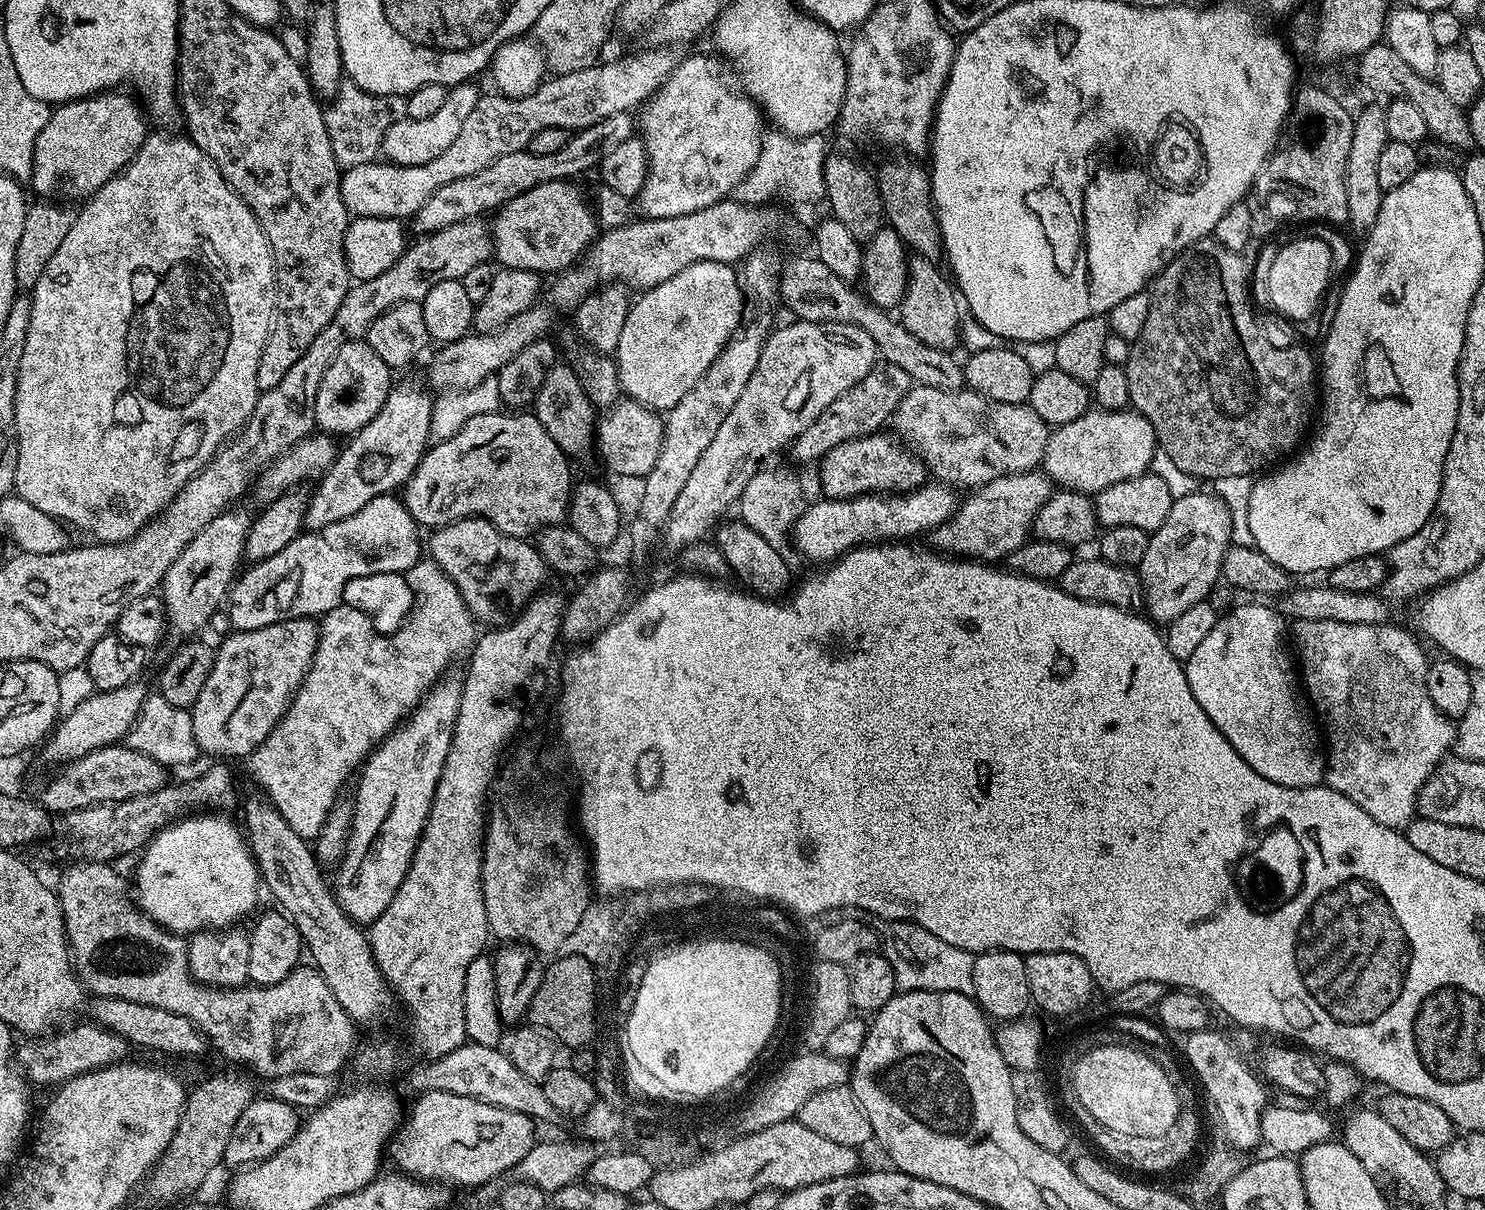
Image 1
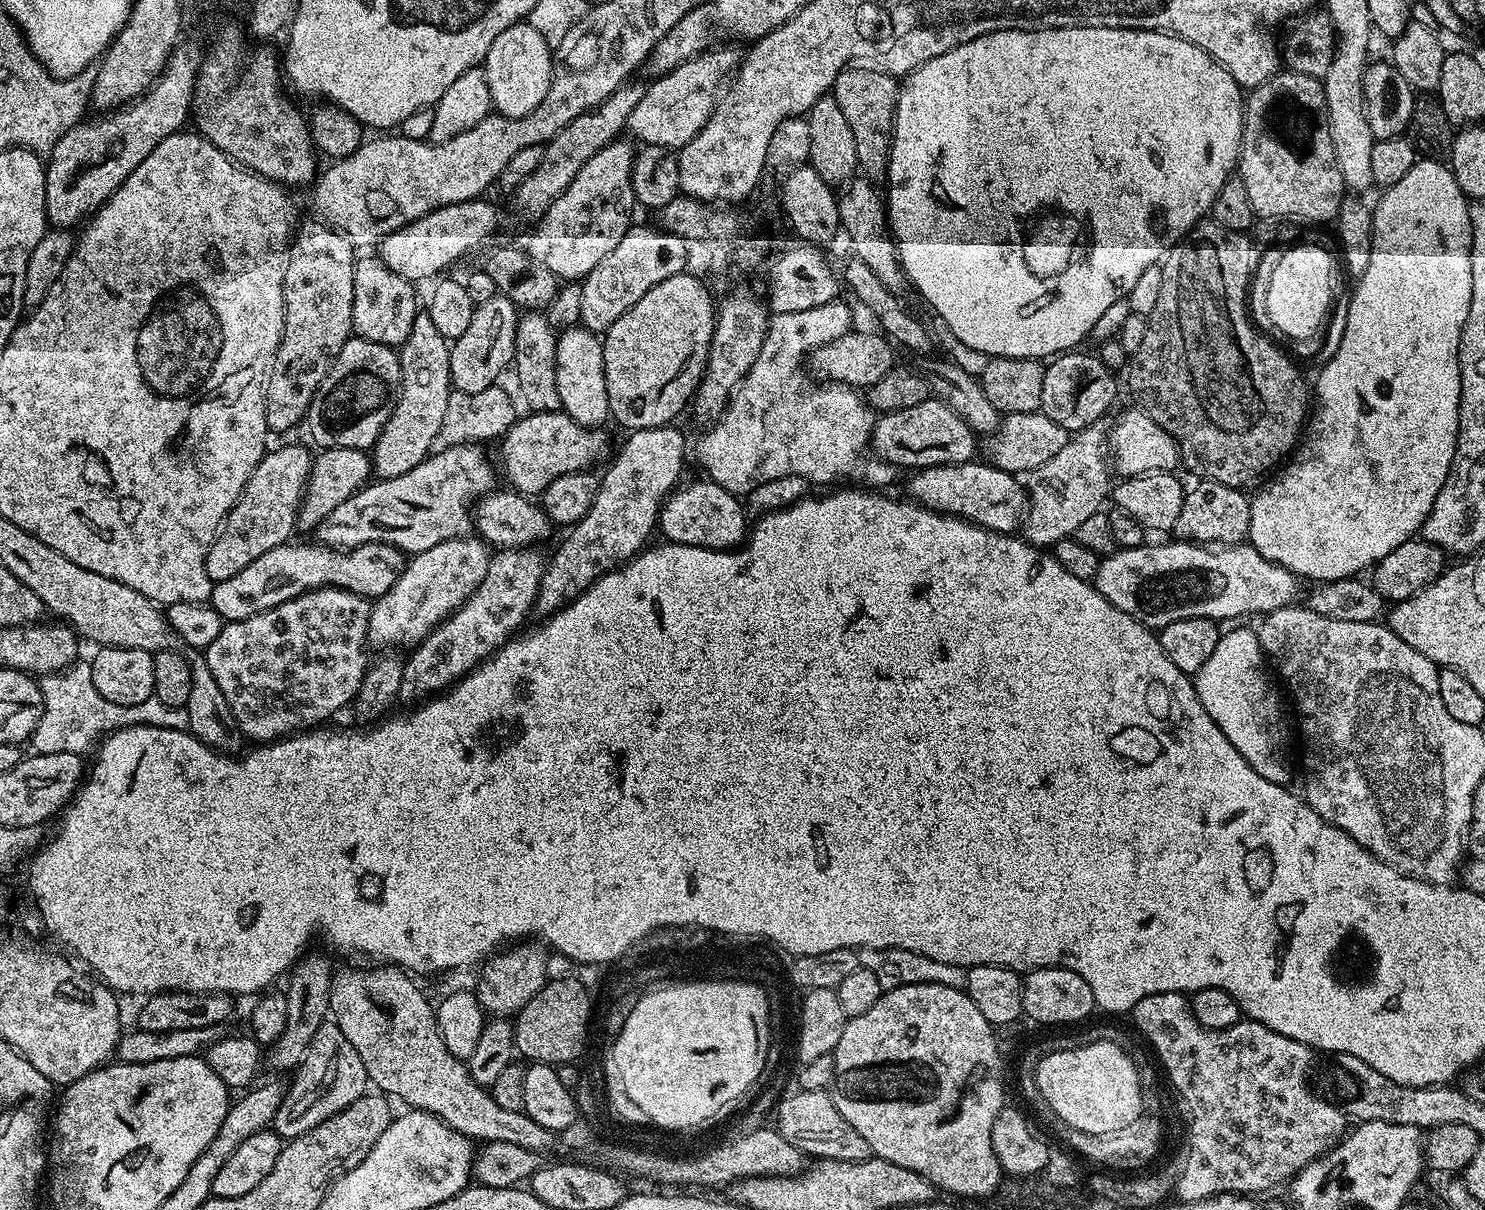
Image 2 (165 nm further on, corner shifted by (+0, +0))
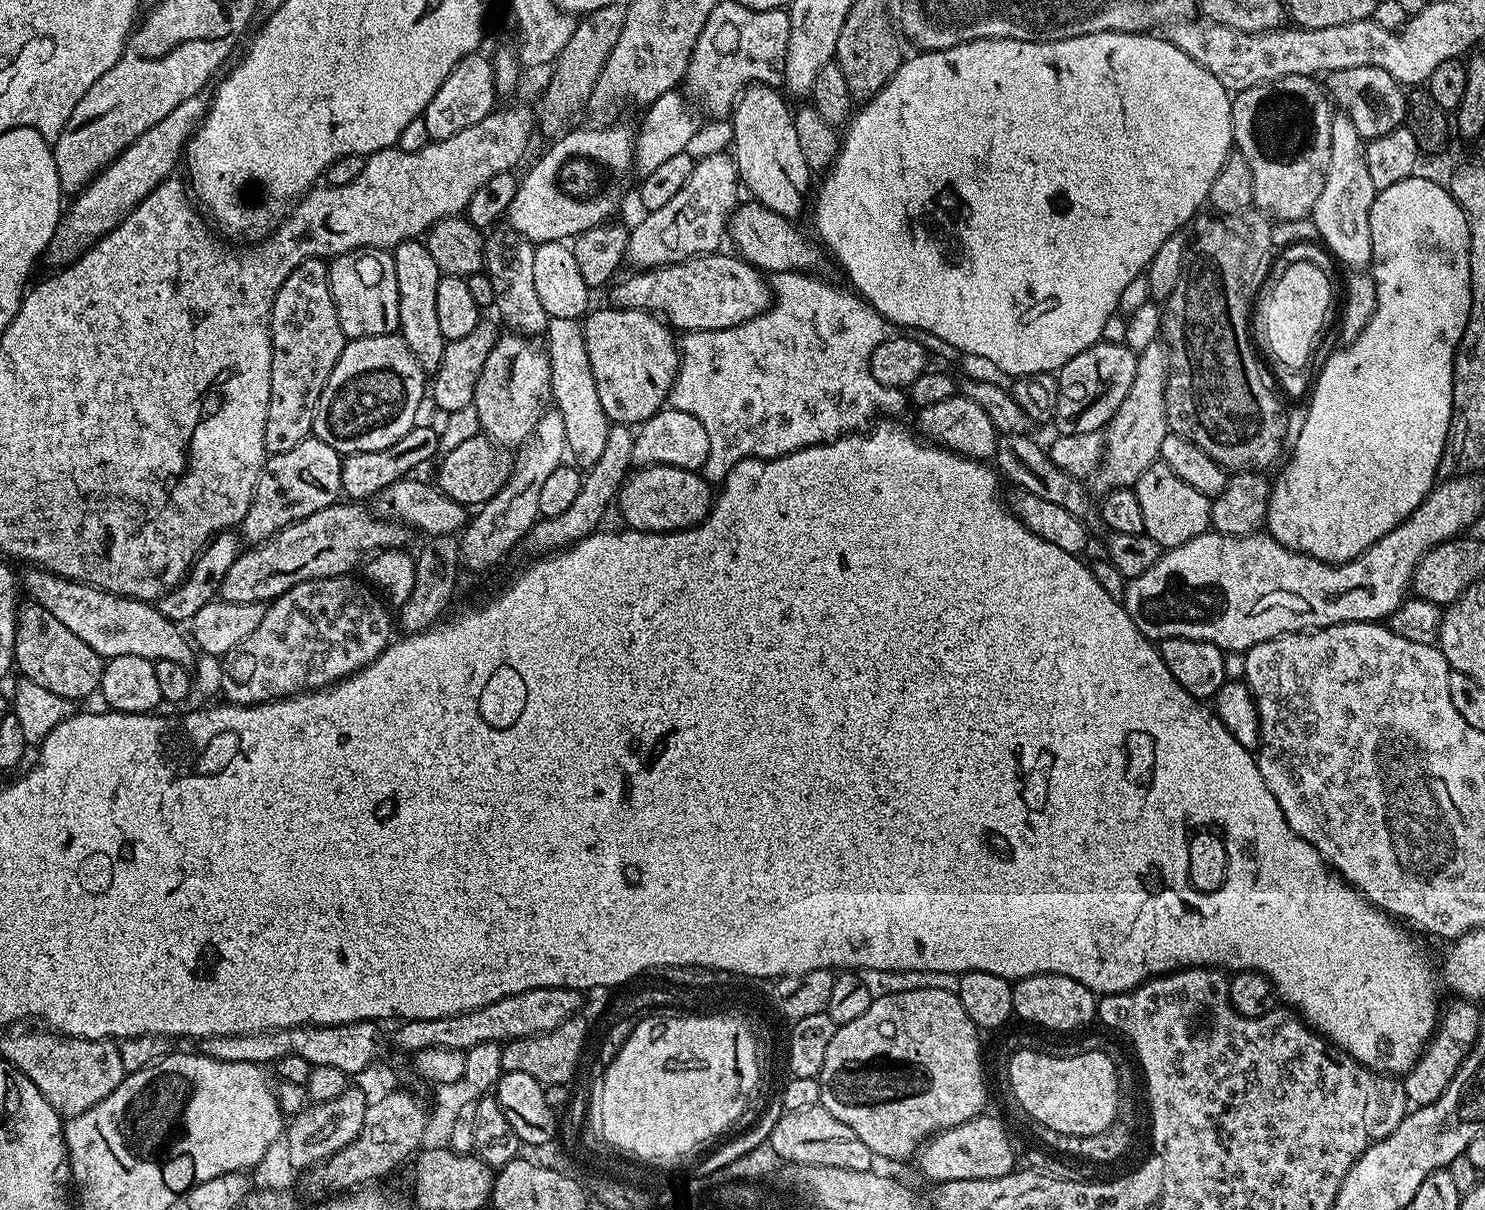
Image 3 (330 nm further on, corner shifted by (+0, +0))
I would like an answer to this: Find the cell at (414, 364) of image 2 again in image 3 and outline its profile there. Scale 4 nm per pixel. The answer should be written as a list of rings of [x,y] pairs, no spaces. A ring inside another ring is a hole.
[[[419,239],[403,240],[392,252],[394,270],[398,274],[398,335],[410,346],[410,354],[418,358],[425,373],[434,374],[440,368],[445,339],[438,326],[438,282],[442,273],[430,250]]]

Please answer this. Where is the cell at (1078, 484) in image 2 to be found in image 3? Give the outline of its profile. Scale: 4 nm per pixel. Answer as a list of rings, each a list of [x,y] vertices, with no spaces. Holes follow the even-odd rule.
[[[1157,342],[1146,346],[1136,357],[1134,382],[1130,382],[1130,391],[1126,398],[1122,398],[1122,406],[1118,406],[1112,415],[1112,421],[1106,425],[1104,432],[1104,457],[1100,460],[1100,467],[1094,473],[1094,481],[1103,490],[1114,488],[1132,488],[1146,474],[1152,464],[1160,460],[1162,438],[1170,434],[1168,415],[1166,414],[1166,386],[1168,385],[1168,349],[1163,343]]]

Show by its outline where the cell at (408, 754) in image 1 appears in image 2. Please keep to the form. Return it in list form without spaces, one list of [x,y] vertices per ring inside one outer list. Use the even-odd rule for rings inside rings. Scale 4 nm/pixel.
[[[535,547],[499,549],[489,559],[486,578],[482,578],[482,582],[476,587],[474,594],[470,594],[468,601],[459,610],[446,617],[425,640],[421,640],[419,644],[411,649],[412,657],[409,655],[404,661],[400,700],[420,702],[425,698],[443,693],[461,680],[462,677],[475,670],[482,661],[494,655],[503,644],[513,639],[525,627],[523,624],[524,619],[528,616],[528,611],[530,613],[533,611],[538,586],[542,582],[545,563],[546,556],[543,556],[540,550]]]

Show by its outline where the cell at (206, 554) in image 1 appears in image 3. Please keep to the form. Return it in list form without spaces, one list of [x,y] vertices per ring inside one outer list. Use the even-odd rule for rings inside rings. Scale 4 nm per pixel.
[[[314,435],[298,442],[294,450],[271,453],[264,461],[250,510],[246,510],[243,539],[252,546],[263,544],[289,524],[310,514],[318,514],[318,510],[326,510],[337,503],[342,496],[343,465],[341,452],[334,450],[334,446],[326,446],[326,442]]]

